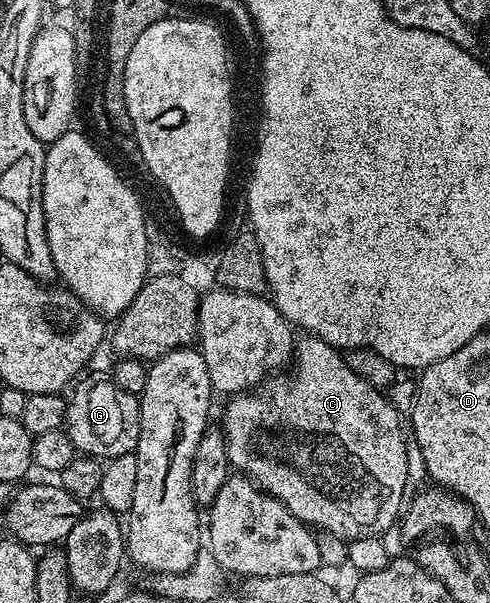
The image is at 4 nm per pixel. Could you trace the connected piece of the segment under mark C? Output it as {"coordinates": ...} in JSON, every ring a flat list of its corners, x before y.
{"coordinates":[[304,335,298,341,293,353,293,363,286,374,275,374,264,379,263,383,252,388,249,392,240,392,232,395,227,404,227,409,223,412,223,437,227,439,227,449,229,450,229,462,236,473,248,476,261,491,269,493,273,498,282,502,289,511,302,522,315,530,322,530,329,534,346,540,360,540,370,536,380,537,383,532,389,530,397,524,401,516,401,509,405,504,403,491,407,488,409,473,407,471,406,450,409,443,405,435,405,424,399,421,401,412,391,403,380,389,369,386,365,378,361,378,347,365,346,355,340,349,325,342,320,336]]}

